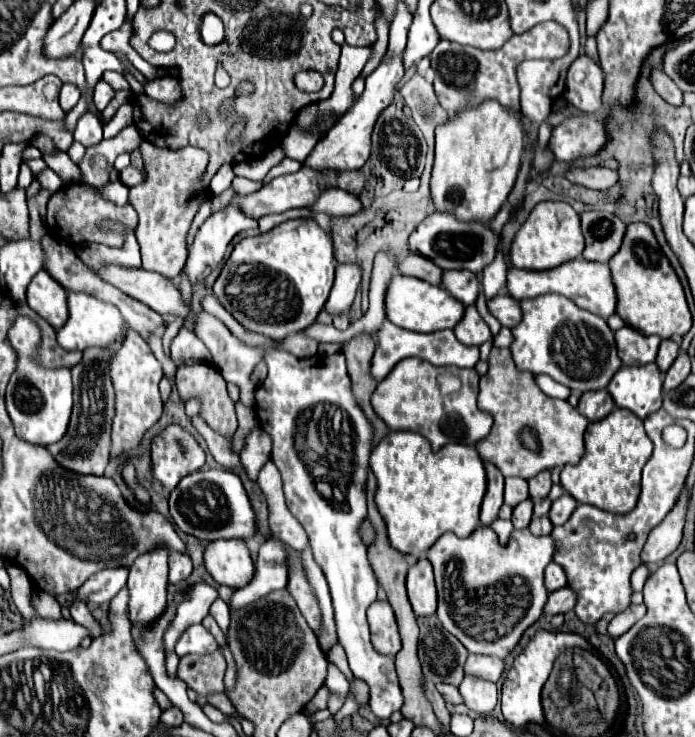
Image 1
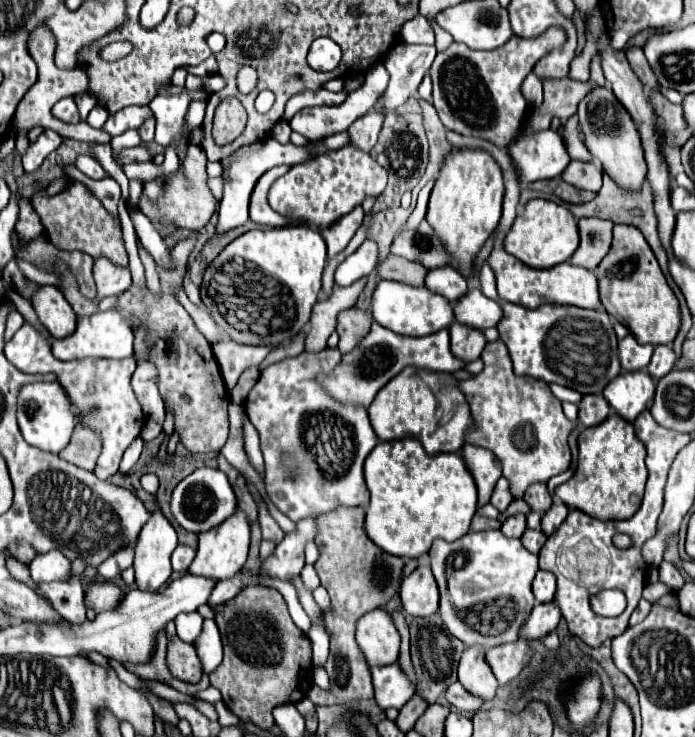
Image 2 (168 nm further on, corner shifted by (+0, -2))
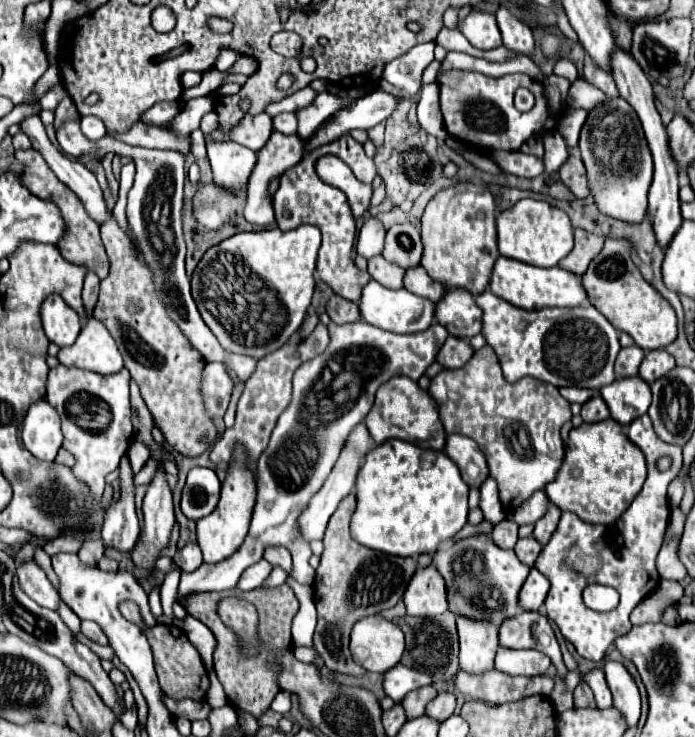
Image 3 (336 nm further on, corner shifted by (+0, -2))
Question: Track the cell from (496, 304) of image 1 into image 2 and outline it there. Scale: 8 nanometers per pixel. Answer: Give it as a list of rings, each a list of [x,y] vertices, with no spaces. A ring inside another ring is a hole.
[[[470,289],[468,295],[456,303],[454,313],[456,321],[476,329],[496,327],[496,323],[504,317],[502,307],[494,299],[488,299],[480,289]]]

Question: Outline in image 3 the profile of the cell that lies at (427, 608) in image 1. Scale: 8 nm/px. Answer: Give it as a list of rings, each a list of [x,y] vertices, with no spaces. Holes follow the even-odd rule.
[[[434,565],[418,569],[408,583],[404,593],[404,603],[408,615],[434,617],[448,609],[448,593],[444,587],[444,579]]]

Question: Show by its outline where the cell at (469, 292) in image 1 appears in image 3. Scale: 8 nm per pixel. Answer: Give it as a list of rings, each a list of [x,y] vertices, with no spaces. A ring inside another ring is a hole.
[[[420,265],[406,271],[404,289],[412,291],[414,295],[430,299],[432,303],[438,303],[438,299],[442,299],[442,295],[446,293],[444,285],[438,283],[438,281],[432,281],[428,275],[424,275],[424,269]]]

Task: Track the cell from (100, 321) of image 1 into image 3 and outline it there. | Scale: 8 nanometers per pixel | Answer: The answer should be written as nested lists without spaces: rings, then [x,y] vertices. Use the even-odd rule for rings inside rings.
[[[90,317],[82,327],[72,347],[60,349],[58,361],[68,367],[96,371],[100,375],[112,375],[124,367],[116,341],[108,333],[108,329],[94,317]]]

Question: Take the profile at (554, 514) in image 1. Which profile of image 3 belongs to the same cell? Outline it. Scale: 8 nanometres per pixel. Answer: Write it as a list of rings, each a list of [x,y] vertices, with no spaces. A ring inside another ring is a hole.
[[[550,503],[550,505],[548,505],[546,515],[544,515],[542,519],[538,519],[538,521],[536,521],[532,537],[534,537],[534,539],[538,539],[538,541],[540,541],[540,545],[546,545],[546,543],[548,543],[548,539],[552,537],[552,533],[556,531],[558,521],[560,521],[560,513],[562,513],[562,511],[560,511],[560,509],[556,509],[556,507]]]

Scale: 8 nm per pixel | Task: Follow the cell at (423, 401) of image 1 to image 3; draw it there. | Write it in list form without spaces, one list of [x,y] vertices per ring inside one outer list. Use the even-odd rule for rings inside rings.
[[[396,377],[388,383],[382,383],[382,387],[376,393],[376,401],[372,411],[364,419],[372,439],[380,445],[388,439],[402,439],[408,443],[416,443],[416,447],[424,449],[444,449],[446,433],[438,417],[438,407],[432,401],[432,397],[418,387],[416,381],[408,377]]]

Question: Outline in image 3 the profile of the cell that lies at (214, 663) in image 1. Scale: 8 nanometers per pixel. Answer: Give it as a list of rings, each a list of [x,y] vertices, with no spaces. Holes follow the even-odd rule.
[[[132,601],[120,603],[120,613],[122,613],[130,623],[136,623],[136,625],[144,631],[144,635],[148,637],[148,643],[150,643],[152,653],[154,653],[154,665],[156,665],[160,689],[162,689],[168,697],[172,697],[174,701],[180,701],[180,699],[204,701],[204,699],[206,699],[206,689],[208,689],[208,681],[204,681],[206,669],[204,669],[204,663],[202,663],[200,653],[198,653],[196,647],[188,641],[186,633],[184,633],[182,629],[178,629],[176,625],[144,627],[144,621],[140,619],[140,611],[138,611],[136,603],[132,603]]]

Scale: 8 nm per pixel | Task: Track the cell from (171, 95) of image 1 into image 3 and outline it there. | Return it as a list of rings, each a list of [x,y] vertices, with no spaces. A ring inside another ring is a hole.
[[[242,55],[242,57],[238,59],[238,63],[234,63],[234,67],[232,67],[230,71],[232,71],[232,73],[252,75],[252,73],[256,71],[256,67],[258,67],[258,63],[256,63],[256,59],[254,59],[254,57],[246,57],[246,55]]]

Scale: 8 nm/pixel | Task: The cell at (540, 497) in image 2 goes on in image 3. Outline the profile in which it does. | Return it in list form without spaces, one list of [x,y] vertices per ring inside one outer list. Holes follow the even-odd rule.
[[[536,491],[530,499],[526,499],[514,513],[512,513],[512,519],[518,523],[518,525],[534,525],[544,513],[546,513],[546,507],[548,507],[548,497],[544,491]]]

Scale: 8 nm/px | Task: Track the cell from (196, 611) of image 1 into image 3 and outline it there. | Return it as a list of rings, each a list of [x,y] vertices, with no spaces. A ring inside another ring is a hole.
[[[266,559],[258,561],[256,565],[250,565],[250,567],[242,573],[240,583],[238,583],[238,589],[242,589],[242,591],[250,591],[250,589],[260,587],[262,581],[270,575],[270,571],[272,571],[272,565],[270,565]]]

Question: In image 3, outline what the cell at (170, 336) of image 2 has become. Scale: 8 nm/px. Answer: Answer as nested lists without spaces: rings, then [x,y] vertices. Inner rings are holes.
[[[114,217],[102,225],[102,241],[110,261],[110,273],[100,281],[94,319],[100,319],[116,339],[124,357],[124,367],[140,385],[142,399],[166,443],[186,457],[196,457],[208,451],[218,437],[200,399],[200,377],[206,361],[168,317],[164,305],[156,297],[150,269],[138,253],[130,249],[130,241],[120,231]]]

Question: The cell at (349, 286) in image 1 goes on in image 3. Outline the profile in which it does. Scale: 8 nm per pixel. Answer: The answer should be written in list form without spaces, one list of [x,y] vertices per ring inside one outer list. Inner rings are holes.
[[[368,217],[358,235],[358,247],[356,247],[358,255],[366,259],[380,255],[384,247],[384,235],[386,235],[384,225],[376,217]]]

